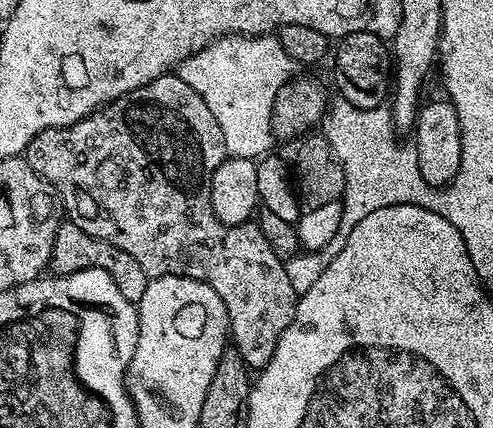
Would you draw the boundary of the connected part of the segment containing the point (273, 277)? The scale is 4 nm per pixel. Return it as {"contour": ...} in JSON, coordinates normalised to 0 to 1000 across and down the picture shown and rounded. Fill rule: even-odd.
{"contour":[[[333,175],[314,189],[304,189],[294,203],[286,203],[280,213],[282,227],[300,227],[300,236],[266,236],[274,231],[260,231],[258,227],[241,227],[235,236],[221,236],[215,245],[178,262],[174,273],[162,278],[162,283],[150,283],[146,292],[134,294],[124,301],[93,301],[83,306],[67,327],[59,334],[51,360],[51,374],[59,383],[71,386],[71,395],[97,423],[103,432],[114,432],[120,439],[120,451],[128,458],[128,479],[136,486],[136,498],[140,505],[142,523],[164,530],[164,540],[181,540],[181,549],[189,549],[197,558],[205,558],[213,568],[229,568],[229,577],[237,577],[245,586],[254,586],[254,596],[270,596],[270,605],[278,605],[278,614],[286,614],[286,624],[298,636],[300,650],[312,652],[318,647],[381,647],[394,657],[406,657],[416,661],[424,671],[432,671],[432,680],[440,680],[440,689],[448,689],[448,699],[456,708],[460,720],[460,748],[465,752],[465,778],[473,790],[473,815],[475,822],[489,829],[489,839],[501,850],[503,864],[509,867],[529,867],[535,862],[544,848],[554,839],[554,829],[562,820],[562,801],[570,792],[574,776],[586,764],[586,755],[594,743],[598,743],[598,717],[602,710],[602,687],[598,685],[592,664],[586,657],[586,643],[580,640],[580,624],[576,619],[576,607],[564,603],[562,596],[554,591],[554,582],[546,572],[546,563],[540,558],[538,549],[531,544],[523,523],[503,521],[497,526],[454,526],[442,507],[436,505],[432,484],[428,481],[428,411],[440,400],[440,390],[448,390],[448,381],[458,376],[465,360],[460,346],[456,343],[456,315],[448,315],[448,297],[440,297],[440,278],[432,278],[432,259],[424,259],[424,250],[416,250],[416,231],[408,231],[408,222],[400,222],[400,213],[391,213],[391,203],[383,203],[383,194],[375,194],[361,180],[361,175]]]}

